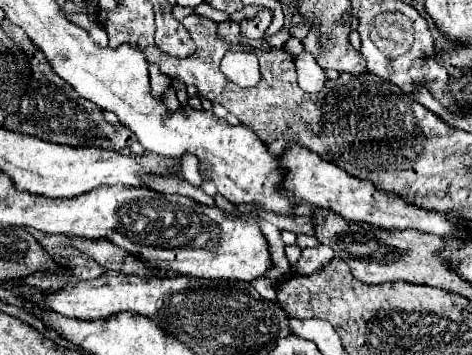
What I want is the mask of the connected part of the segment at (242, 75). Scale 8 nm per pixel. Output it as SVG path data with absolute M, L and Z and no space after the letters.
M248 51L226 53L220 61L220 71L240 87L254 87L260 81L258 57Z

